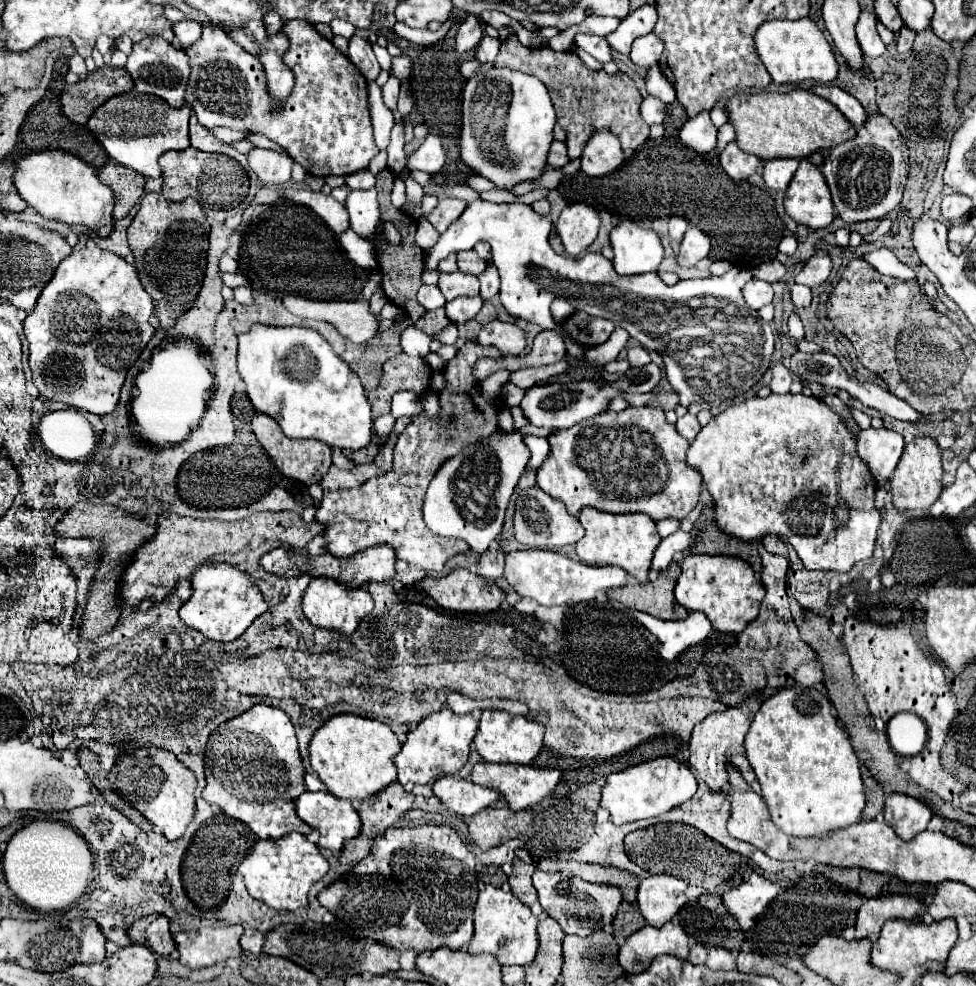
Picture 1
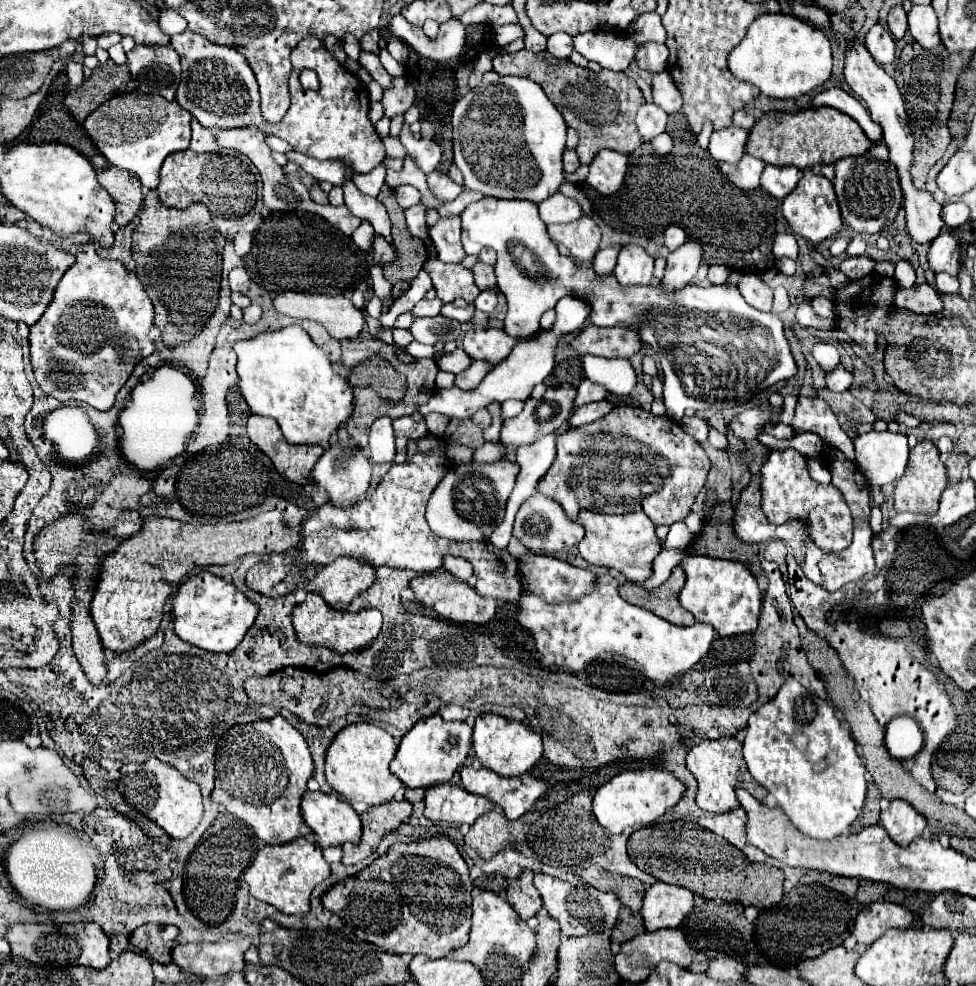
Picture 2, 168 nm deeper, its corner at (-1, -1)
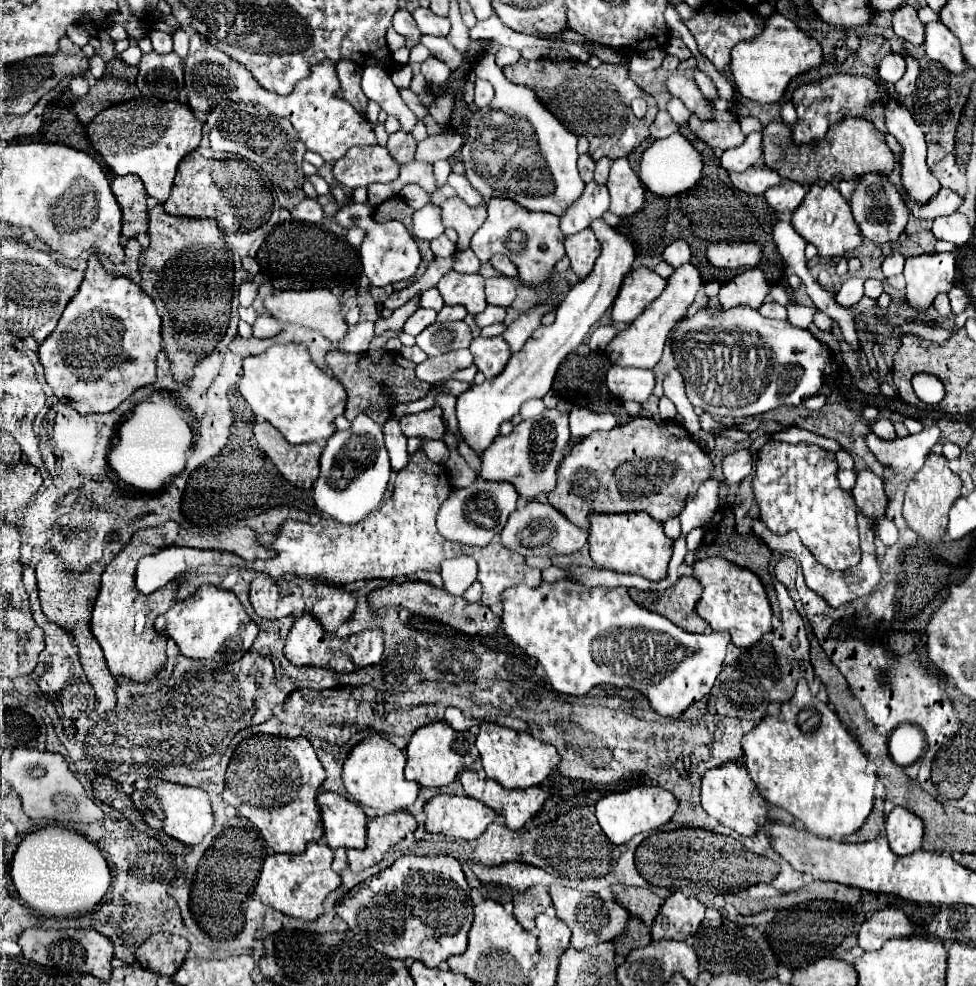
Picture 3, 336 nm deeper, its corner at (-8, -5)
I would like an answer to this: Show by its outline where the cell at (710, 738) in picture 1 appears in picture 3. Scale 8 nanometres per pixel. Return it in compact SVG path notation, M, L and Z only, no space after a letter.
M727 762L721 768L711 768L705 772L703 784L701 784L701 802L703 802L703 810L709 816L717 818L721 824L733 828L741 836L757 834L759 826L767 822L779 822L779 824L789 824L789 826L793 824L793 818L783 808L777 808L771 804L767 806L767 800L759 796L745 766L739 766L735 762Z

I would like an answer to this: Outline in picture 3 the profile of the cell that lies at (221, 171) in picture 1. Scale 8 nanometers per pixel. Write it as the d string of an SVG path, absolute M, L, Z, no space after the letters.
M191 152L187 154L187 158L183 158L183 162L179 164L175 182L173 182L173 190L167 198L165 212L171 216L185 216L185 218L213 218L219 226L221 232L229 234L229 232L251 232L257 230L259 226L263 226L271 212L273 212L273 194L267 182L267 176L263 174L263 170L257 170L253 162L243 160L243 158L227 158L227 160L209 160L203 158L199 152Z

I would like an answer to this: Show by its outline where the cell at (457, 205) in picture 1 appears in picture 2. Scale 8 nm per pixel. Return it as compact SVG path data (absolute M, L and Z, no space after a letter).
M460 216L452 218L438 218L434 226L430 226L430 238L442 262L458 264L466 256L460 244Z

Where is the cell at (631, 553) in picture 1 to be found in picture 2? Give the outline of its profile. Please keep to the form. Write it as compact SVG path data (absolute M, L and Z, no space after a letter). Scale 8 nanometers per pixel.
M582 510L578 522L586 530L586 536L578 544L578 550L588 564L616 568L634 584L640 584L652 576L652 560L662 550L662 542L656 536L656 526L646 514L634 512L624 516L610 516Z

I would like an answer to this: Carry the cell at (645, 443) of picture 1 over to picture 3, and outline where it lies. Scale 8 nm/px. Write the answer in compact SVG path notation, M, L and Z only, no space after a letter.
M631 418L623 426L615 426L609 432L593 432L583 442L575 444L571 452L563 458L557 468L557 488L547 496L549 504L557 508L569 522L587 530L589 514L605 512L605 514L619 514L619 512L647 512L651 518L665 522L669 516L679 514L687 504L687 496L695 494L697 488L711 478L713 462L707 452L703 452L689 436L689 432L669 420L661 426L655 424L651 418Z

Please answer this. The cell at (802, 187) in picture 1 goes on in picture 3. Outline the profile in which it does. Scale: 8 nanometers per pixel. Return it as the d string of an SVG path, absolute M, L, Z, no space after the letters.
M813 184L801 206L793 212L791 224L807 242L817 246L821 258L845 256L847 252L859 248L863 242L863 236L853 222L849 202L839 194L839 190L833 188L833 184Z

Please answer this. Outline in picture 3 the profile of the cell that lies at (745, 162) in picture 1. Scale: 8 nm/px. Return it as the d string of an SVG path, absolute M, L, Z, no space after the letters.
M763 164L753 166L745 172L729 172L729 176L731 176L731 182L737 190L743 190L745 194L753 194L753 196L759 196L767 188L783 182L783 178L775 170L771 170Z

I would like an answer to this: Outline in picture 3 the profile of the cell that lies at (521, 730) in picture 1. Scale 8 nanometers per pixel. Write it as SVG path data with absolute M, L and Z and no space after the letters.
M483 722L477 734L477 750L483 760L483 770L487 778L499 782L503 788L529 788L539 786L551 770L559 764L559 754L555 746L535 740L529 732L515 732L493 722Z

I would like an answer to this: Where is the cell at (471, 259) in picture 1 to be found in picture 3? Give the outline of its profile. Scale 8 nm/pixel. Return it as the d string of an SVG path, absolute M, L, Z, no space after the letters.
M505 276L489 278L485 282L485 296L487 296L487 304L509 308L511 302L515 300L515 284Z

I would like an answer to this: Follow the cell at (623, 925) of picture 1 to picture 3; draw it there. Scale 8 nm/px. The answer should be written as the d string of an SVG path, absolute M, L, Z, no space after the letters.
M631 916L629 922L627 922L625 932L615 938L615 952L619 956L627 956L631 950L647 946L647 944L651 944L649 928L643 924L643 920Z

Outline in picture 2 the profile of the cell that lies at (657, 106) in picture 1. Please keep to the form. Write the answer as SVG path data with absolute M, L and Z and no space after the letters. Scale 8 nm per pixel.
M646 102L640 106L638 114L636 114L636 126L638 126L638 132L642 134L644 140L650 140L652 136L664 132L666 128L666 112L656 106L654 102Z

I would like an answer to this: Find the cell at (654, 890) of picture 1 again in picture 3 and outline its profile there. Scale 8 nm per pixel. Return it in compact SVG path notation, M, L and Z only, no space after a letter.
M681 892L671 894L657 914L651 936L653 940L685 940L695 934L705 918L705 906L697 898L687 898Z

